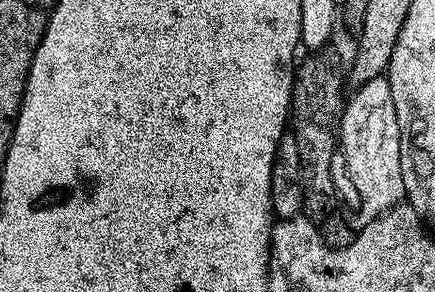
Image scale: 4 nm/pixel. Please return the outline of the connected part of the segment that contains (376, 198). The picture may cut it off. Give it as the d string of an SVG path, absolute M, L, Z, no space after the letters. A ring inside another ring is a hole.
M388 78L372 79L360 84L341 112L339 124L339 151L345 154L345 171L361 198L362 220L378 219L384 211L390 211L405 199L405 186L401 172L401 134L399 133L399 117L395 109L395 101L391 97L391 85Z

